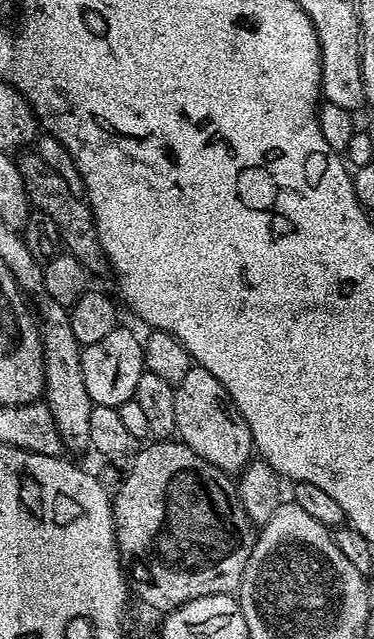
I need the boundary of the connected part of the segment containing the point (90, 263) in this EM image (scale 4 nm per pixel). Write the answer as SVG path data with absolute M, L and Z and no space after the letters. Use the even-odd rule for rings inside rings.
M36 153L20 156L17 168L19 173L23 173L23 185L27 189L30 204L36 210L47 213L51 221L55 221L55 229L64 250L79 260L86 271L108 272L110 270L109 258L105 256L97 240L97 226L93 220L93 211L78 192L78 196L73 192L73 187L69 184L70 180L58 173L56 167L50 167L44 157Z

